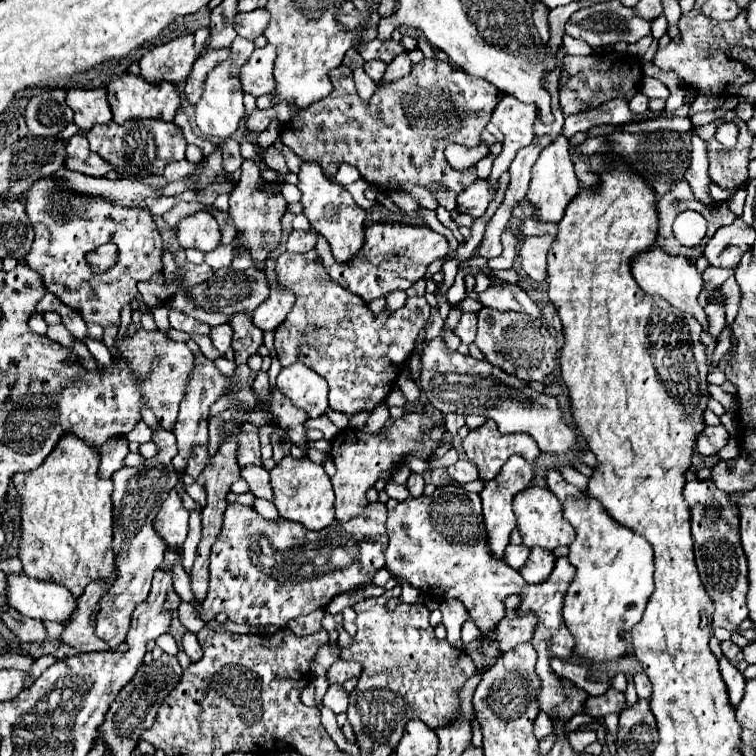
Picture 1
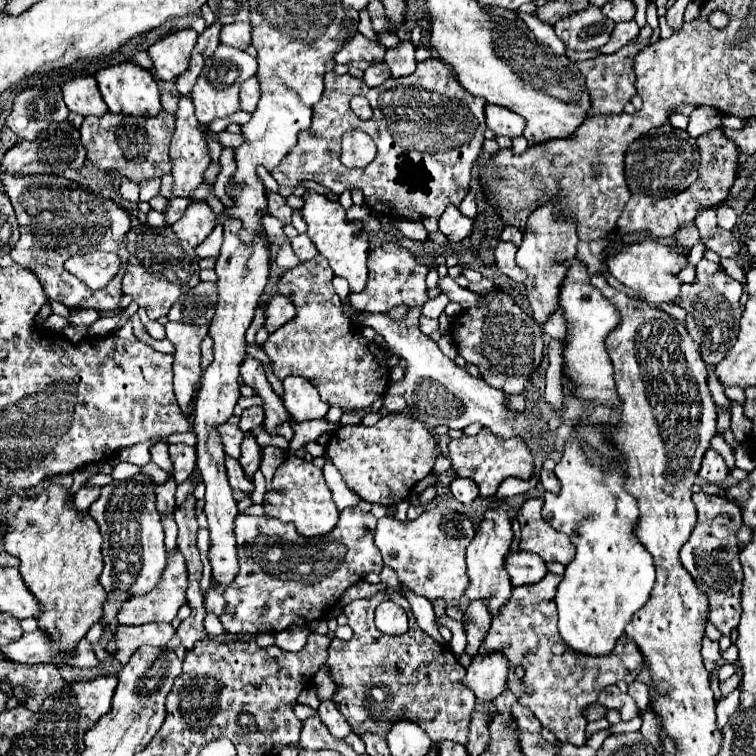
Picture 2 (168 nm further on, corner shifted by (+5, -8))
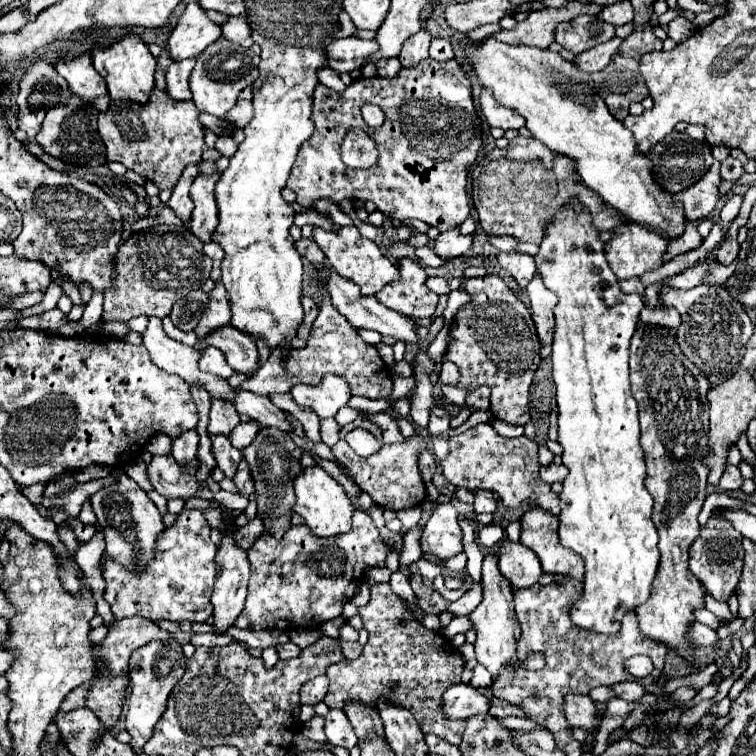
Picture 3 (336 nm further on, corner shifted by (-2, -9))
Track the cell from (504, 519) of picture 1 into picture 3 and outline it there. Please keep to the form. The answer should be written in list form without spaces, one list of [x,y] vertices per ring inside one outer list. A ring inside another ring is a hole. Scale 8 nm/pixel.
[[[488,552],[484,556],[480,584],[482,584],[482,602],[478,604],[478,608],[474,608],[468,614],[468,620],[472,622],[472,626],[478,634],[478,638],[474,642],[476,658],[482,666],[486,666],[486,670],[492,674],[492,678],[496,678],[508,662],[516,662],[516,644],[520,638],[520,622],[518,622],[514,606],[512,606],[514,590],[512,590],[512,584],[498,570],[498,554],[496,552]]]

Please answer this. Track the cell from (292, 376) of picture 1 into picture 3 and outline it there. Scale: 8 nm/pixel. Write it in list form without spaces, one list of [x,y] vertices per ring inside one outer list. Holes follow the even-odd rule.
[[[326,374],[320,384],[296,384],[290,390],[294,402],[302,408],[310,408],[318,418],[332,418],[350,400],[350,390],[344,378]]]

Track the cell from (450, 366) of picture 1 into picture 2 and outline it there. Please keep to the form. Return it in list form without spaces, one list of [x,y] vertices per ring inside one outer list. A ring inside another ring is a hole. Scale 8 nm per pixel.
[[[349,299],[343,303],[343,315],[347,319],[355,321],[361,327],[375,329],[375,333],[379,333],[389,345],[389,351],[407,361],[405,377],[397,383],[389,383],[387,395],[403,395],[411,415],[423,421],[429,429],[437,425],[463,429],[469,423],[479,421],[483,427],[489,427],[491,433],[495,433],[501,439],[509,437],[523,437],[525,441],[539,439],[543,427],[547,427],[547,421],[543,417],[531,419],[523,413],[509,411],[505,407],[505,395],[501,395],[499,389],[493,389],[491,385],[481,381],[481,377],[471,377],[465,369],[457,367],[449,357],[445,357],[437,347],[437,343],[419,331],[421,310],[421,307],[415,307],[403,317],[391,319],[387,313],[357,311],[349,305]]]

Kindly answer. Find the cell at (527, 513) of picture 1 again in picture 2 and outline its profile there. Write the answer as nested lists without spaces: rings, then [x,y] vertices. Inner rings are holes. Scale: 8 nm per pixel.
[[[527,499],[517,513],[517,521],[521,525],[521,543],[523,551],[537,553],[545,563],[561,563],[567,565],[575,557],[573,543],[565,533],[555,531],[549,523],[541,517],[543,499]]]

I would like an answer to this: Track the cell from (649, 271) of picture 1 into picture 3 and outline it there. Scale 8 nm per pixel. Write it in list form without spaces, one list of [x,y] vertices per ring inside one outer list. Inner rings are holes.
[[[624,224],[620,228],[614,230],[614,238],[610,242],[606,242],[606,260],[612,268],[612,272],[616,274],[618,280],[628,280],[628,278],[640,278],[644,272],[652,272],[656,268],[660,268],[664,264],[664,254],[668,250],[668,240],[662,238],[656,232],[646,230],[640,224]]]

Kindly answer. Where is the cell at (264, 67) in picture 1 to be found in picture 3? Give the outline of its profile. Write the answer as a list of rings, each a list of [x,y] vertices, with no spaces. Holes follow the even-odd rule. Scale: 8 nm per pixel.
[[[252,88],[244,90],[236,102],[236,106],[226,114],[226,120],[236,128],[244,128],[252,120]]]

